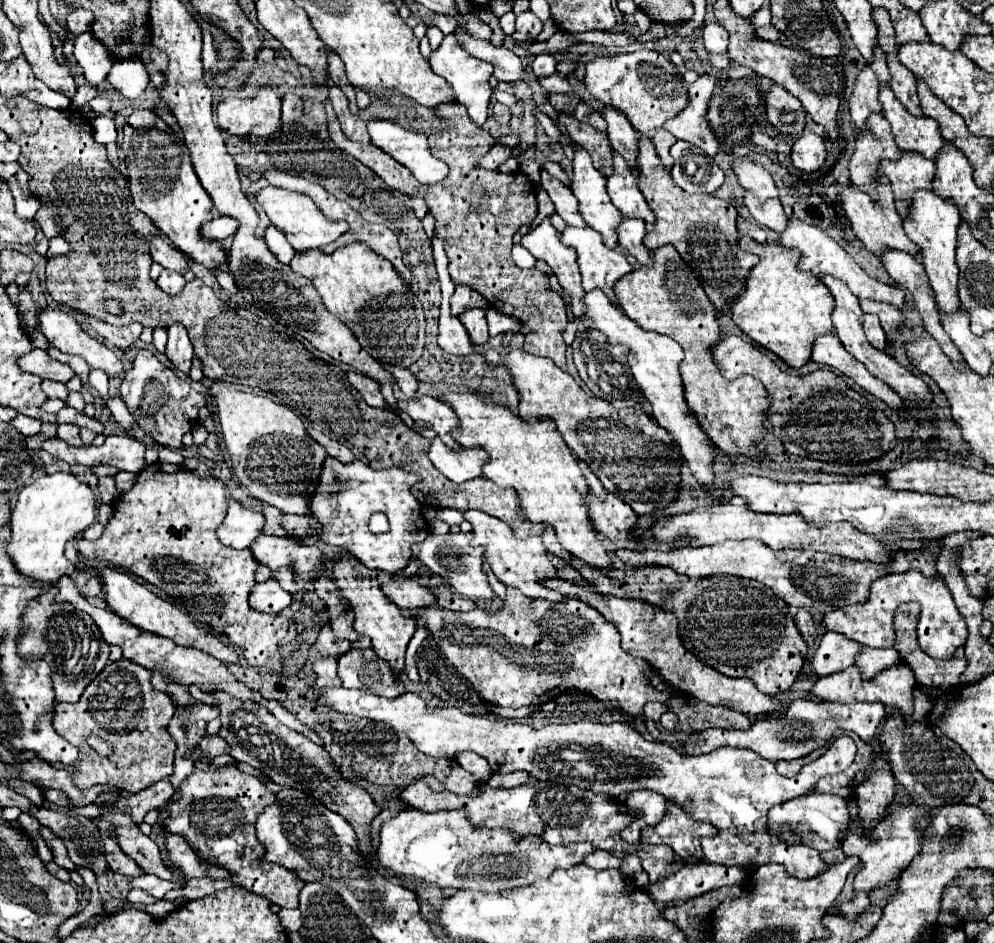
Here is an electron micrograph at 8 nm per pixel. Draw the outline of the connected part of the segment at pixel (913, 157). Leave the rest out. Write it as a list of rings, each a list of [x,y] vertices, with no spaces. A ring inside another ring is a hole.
[[[904,152],[896,162],[884,160],[880,164],[880,172],[892,184],[892,192],[896,196],[896,210],[902,218],[908,218],[908,208],[918,190],[930,192],[934,190],[932,188],[932,180],[936,174],[934,162],[914,152]]]

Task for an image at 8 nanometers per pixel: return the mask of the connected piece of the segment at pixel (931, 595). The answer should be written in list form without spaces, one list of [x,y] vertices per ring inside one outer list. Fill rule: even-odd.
[[[910,570],[904,574],[892,574],[892,576],[878,578],[878,580],[874,580],[874,584],[870,588],[870,600],[866,604],[846,606],[846,608],[826,614],[824,626],[828,630],[840,632],[840,634],[848,636],[850,640],[856,640],[868,648],[890,648],[894,644],[894,624],[892,624],[894,608],[898,608],[898,604],[908,602],[908,600],[914,600],[922,606],[922,616],[918,620],[920,648],[932,658],[950,660],[954,656],[956,648],[964,646],[964,642],[968,638],[968,628],[966,628],[964,618],[956,610],[956,604],[954,604],[954,598],[952,598],[948,586],[944,584],[944,580],[940,576],[926,578],[920,572]]]

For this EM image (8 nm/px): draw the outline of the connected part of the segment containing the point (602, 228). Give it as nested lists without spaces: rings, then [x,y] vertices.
[[[580,148],[574,156],[574,176],[572,176],[570,188],[572,188],[574,196],[578,198],[578,210],[580,210],[582,218],[586,220],[586,224],[602,234],[602,242],[608,248],[616,248],[618,246],[618,224],[622,222],[622,214],[612,204],[612,200],[606,192],[606,178],[592,166],[590,154],[584,148]]]

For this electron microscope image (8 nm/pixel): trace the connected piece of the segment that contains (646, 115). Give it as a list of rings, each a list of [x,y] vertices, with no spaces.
[[[638,50],[630,54],[620,54],[614,58],[594,58],[586,64],[586,80],[588,92],[602,104],[610,104],[612,108],[620,110],[644,138],[648,138],[656,154],[660,156],[666,168],[672,168],[674,160],[670,156],[670,146],[676,138],[664,130],[664,122],[678,116],[690,102],[686,84],[680,74],[676,74],[674,64],[654,50]]]

